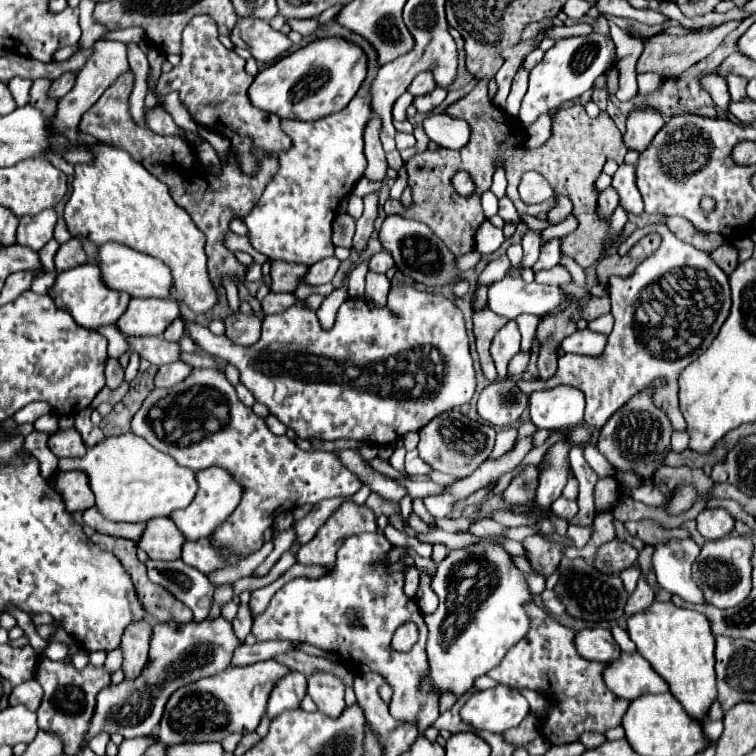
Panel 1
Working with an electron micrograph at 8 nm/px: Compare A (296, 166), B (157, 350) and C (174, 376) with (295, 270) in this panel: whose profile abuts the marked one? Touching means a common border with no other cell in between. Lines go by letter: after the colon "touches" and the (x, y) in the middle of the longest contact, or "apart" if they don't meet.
A: touches (290, 262)
B: apart
C: apart

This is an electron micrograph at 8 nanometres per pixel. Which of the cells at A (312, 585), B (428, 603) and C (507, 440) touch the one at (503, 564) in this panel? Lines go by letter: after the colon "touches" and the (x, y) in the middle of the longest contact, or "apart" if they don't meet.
A: touches (427, 659)
B: touches (437, 598)
C: apart

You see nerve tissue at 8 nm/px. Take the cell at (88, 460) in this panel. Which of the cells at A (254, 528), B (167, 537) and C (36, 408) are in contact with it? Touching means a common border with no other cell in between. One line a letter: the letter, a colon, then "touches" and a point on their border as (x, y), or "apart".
A: touches (163, 452)
B: touches (157, 516)
C: apart

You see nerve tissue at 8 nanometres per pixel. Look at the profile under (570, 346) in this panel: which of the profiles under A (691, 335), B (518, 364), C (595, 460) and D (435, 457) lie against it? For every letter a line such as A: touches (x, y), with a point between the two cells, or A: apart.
A: touches (586, 355)
B: apart
C: apart
D: apart

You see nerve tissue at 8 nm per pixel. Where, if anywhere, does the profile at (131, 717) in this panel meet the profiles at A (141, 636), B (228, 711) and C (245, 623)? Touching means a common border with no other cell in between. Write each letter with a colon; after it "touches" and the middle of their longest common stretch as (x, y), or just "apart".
A: touches (147, 657)
B: touches (184, 686)
C: touches (235, 632)

